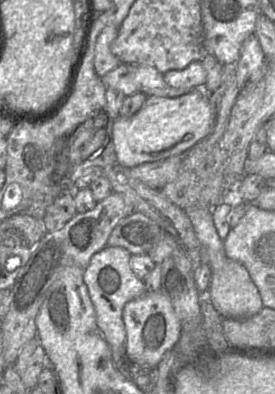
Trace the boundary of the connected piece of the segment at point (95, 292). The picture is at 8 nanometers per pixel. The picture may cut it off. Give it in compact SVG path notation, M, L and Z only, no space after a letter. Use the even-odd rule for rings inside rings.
M105 246L91 257L83 272L83 282L95 310L97 327L110 346L113 361L120 372L120 355L126 347L123 307L147 292L143 280L137 278L131 270L130 257L131 254L122 247Z

